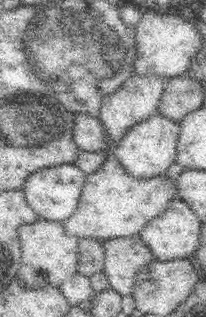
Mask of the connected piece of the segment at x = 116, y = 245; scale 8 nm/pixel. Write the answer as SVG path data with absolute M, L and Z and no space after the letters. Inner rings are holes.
M141 234L110 237L105 241L104 270L111 288L121 296L132 294L138 269L155 260Z

